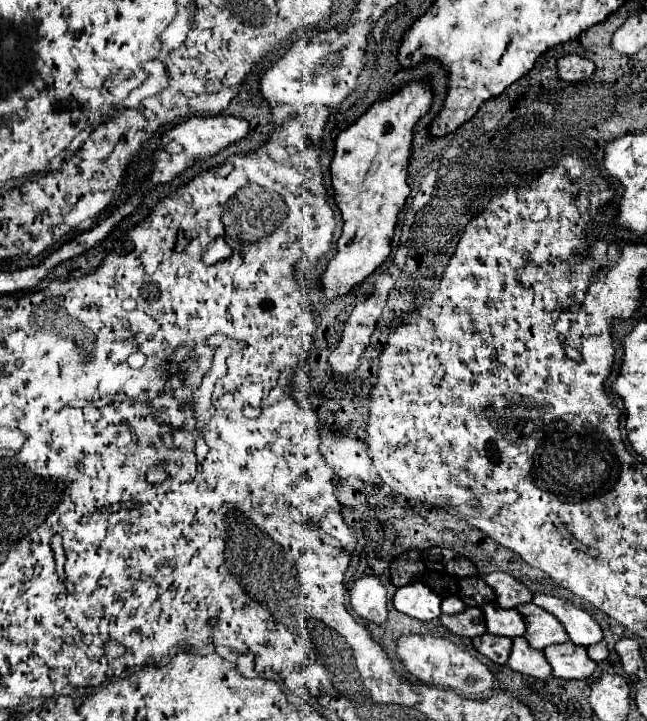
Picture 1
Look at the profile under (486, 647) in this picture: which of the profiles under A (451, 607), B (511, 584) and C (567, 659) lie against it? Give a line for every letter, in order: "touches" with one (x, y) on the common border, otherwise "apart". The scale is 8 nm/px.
A: apart
B: apart
C: apart

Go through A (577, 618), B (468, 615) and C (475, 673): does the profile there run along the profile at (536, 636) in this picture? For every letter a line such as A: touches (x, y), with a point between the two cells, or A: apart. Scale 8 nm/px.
A: touches (553, 617)
B: apart
C: apart

